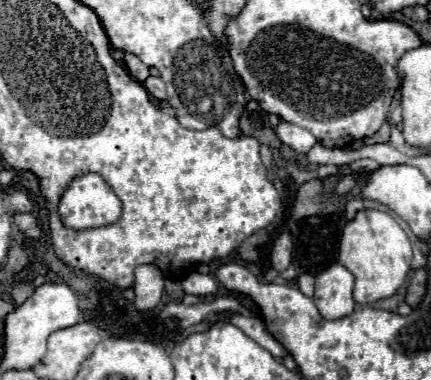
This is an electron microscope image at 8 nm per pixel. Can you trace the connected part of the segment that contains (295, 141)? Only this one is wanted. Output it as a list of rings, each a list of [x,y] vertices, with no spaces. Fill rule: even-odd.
[[[280,121],[276,135],[284,145],[288,145],[290,149],[294,149],[296,153],[302,153],[302,155],[306,155],[316,145],[316,137],[310,131],[302,129],[298,125],[286,123],[286,121]]]

